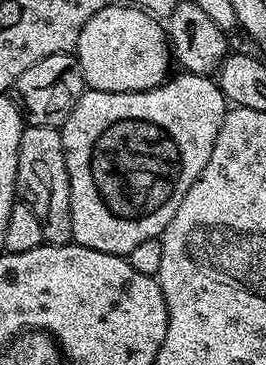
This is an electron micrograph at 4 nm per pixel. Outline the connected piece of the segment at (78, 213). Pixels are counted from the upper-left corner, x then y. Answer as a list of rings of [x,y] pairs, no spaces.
[[[178,73],[167,78],[166,82],[147,91],[125,91],[124,93],[112,93],[111,91],[85,90],[76,101],[76,109],[67,117],[60,130],[64,141],[64,153],[68,165],[68,177],[70,178],[70,212],[72,213],[73,242],[81,247],[91,247],[104,253],[112,253],[123,257],[129,256],[140,241],[157,239],[162,231],[172,221],[176,209],[180,209],[180,201],[184,201],[184,193],[192,189],[192,185],[200,177],[204,165],[208,165],[208,157],[212,157],[212,145],[216,145],[216,133],[220,133],[220,125],[224,121],[228,110],[226,94],[219,89],[217,82],[209,75],[188,75]]]

